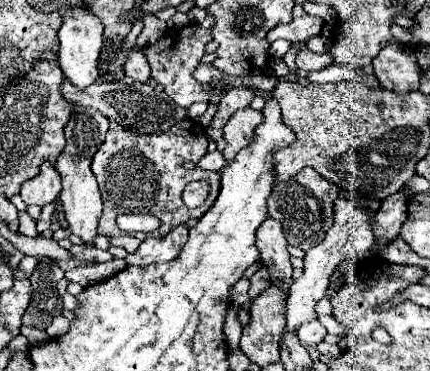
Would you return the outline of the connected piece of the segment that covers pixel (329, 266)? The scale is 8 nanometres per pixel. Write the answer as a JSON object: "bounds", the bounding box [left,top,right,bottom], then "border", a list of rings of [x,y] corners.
{"bounds":[286,198,372,330],"border":[[[346,198],[336,200],[336,210],[334,210],[334,224],[328,230],[324,242],[320,242],[318,246],[306,250],[304,256],[304,274],[300,278],[294,280],[290,292],[288,292],[288,300],[286,300],[286,328],[288,330],[298,330],[298,326],[302,322],[310,322],[316,318],[314,314],[314,306],[318,304],[318,300],[324,296],[328,284],[330,284],[330,276],[332,272],[338,268],[340,262],[344,260],[352,260],[352,262],[360,262],[366,258],[372,258],[372,226],[370,226],[370,216],[368,216],[368,200],[362,200],[364,208],[352,210],[352,204]]]}

